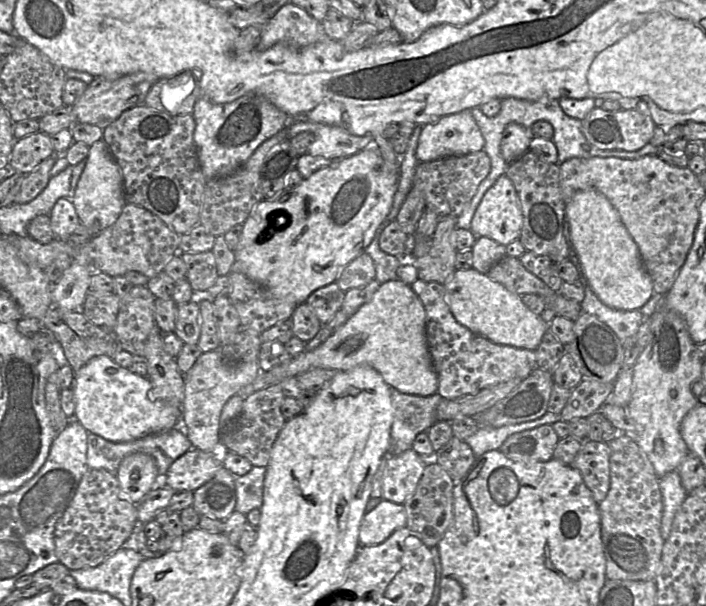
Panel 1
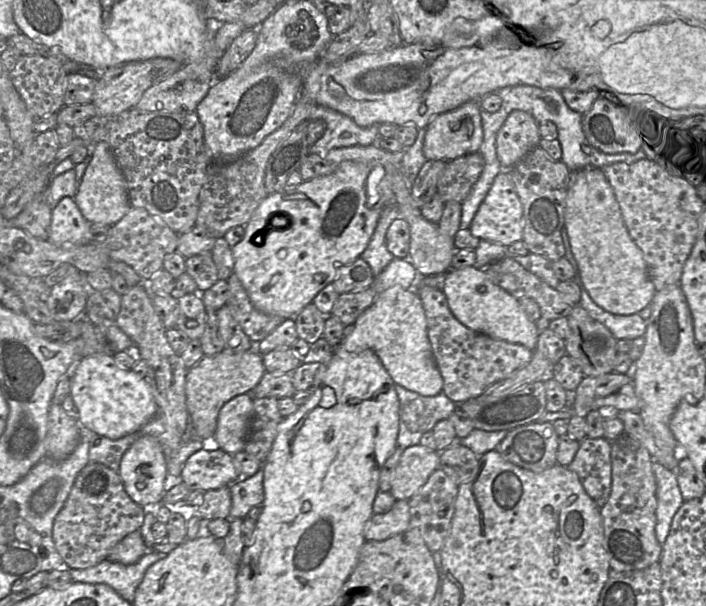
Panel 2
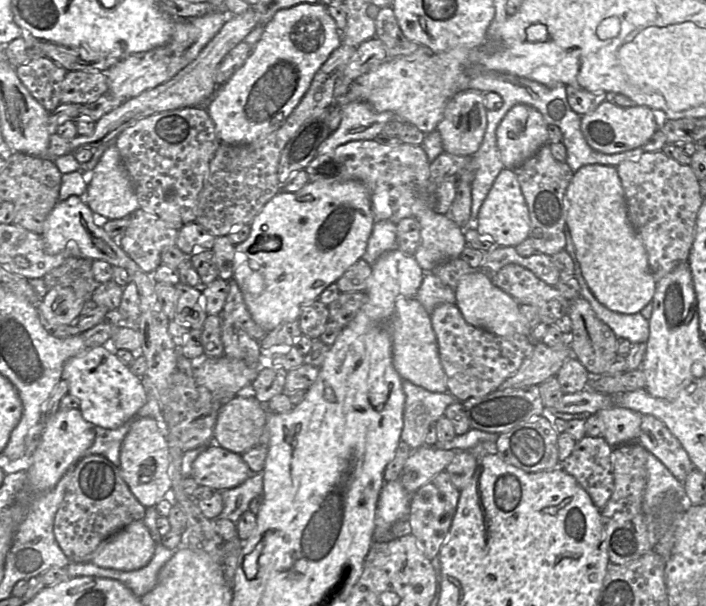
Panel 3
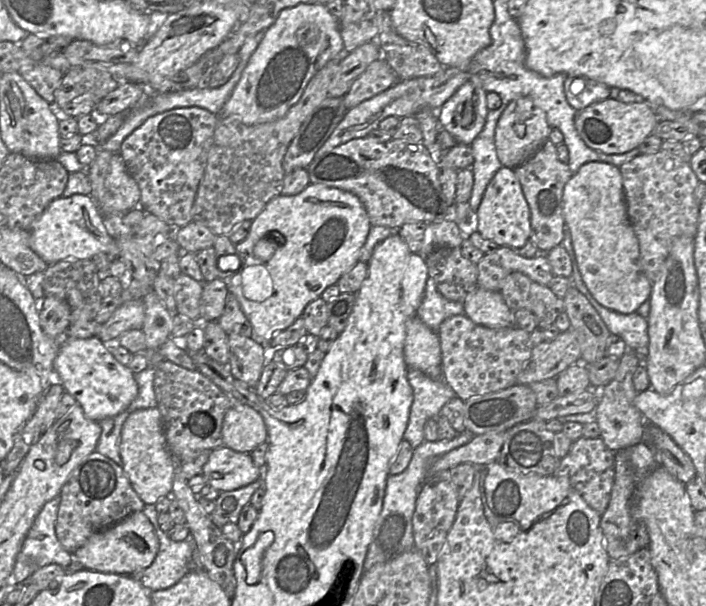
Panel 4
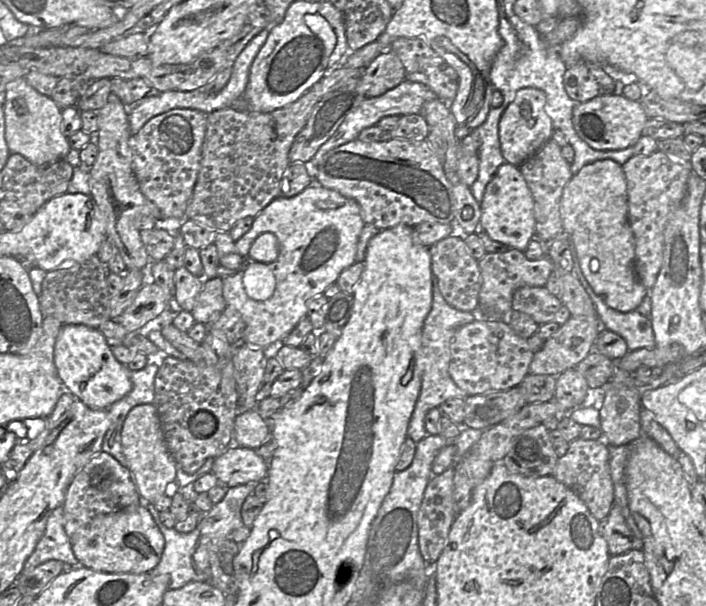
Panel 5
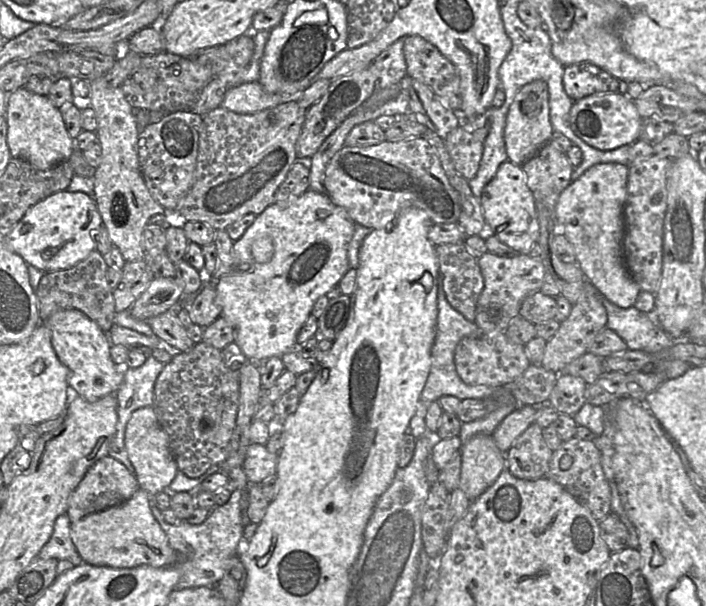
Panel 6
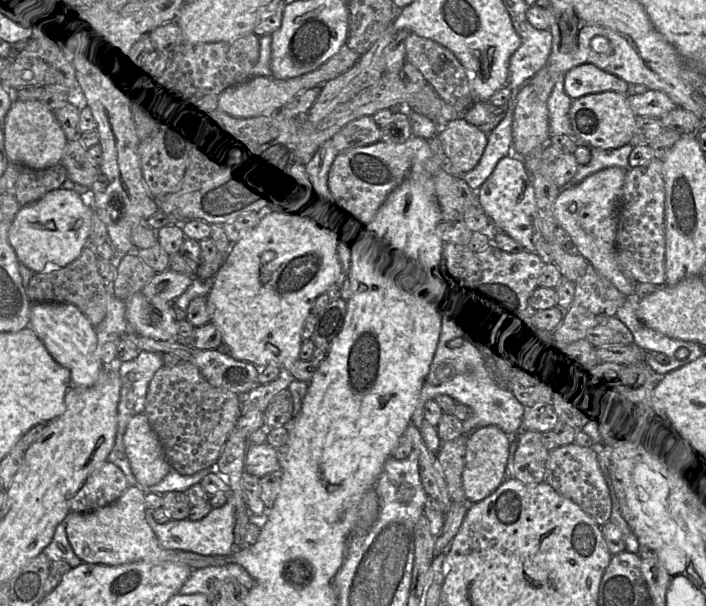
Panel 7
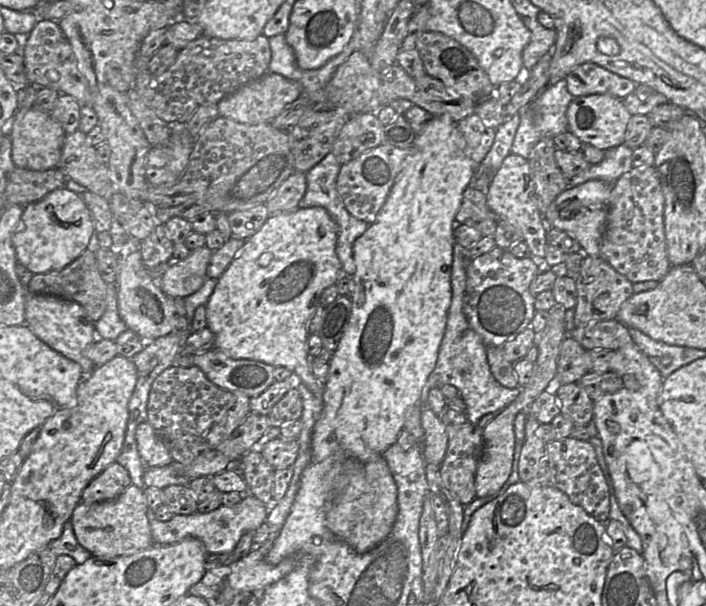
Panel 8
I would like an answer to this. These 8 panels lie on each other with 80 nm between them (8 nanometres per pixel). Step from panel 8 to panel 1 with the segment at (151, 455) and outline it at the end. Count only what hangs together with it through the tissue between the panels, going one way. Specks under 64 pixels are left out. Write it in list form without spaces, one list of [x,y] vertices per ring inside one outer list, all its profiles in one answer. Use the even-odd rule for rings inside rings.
[[[134,453],[126,456],[120,463],[117,479],[129,500],[136,503],[152,489],[158,475],[152,456]]]

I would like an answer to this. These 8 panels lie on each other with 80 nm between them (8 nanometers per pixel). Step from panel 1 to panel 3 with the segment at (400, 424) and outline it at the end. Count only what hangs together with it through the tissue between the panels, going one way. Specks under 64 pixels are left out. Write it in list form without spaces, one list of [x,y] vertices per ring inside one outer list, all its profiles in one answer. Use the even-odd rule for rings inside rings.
[[[402,379],[402,389],[405,404],[400,439],[416,449],[425,445],[429,427],[435,425],[446,408],[458,400],[449,392],[430,392],[406,379]]]

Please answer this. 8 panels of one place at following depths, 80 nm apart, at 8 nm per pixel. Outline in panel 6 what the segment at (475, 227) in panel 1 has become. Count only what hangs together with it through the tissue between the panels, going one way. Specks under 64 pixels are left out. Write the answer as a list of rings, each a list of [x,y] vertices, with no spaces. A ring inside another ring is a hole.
[[[509,160],[500,164],[494,177],[484,187],[479,198],[486,226],[501,242],[518,254],[529,255],[537,242],[539,223],[535,197],[527,185],[522,166]]]

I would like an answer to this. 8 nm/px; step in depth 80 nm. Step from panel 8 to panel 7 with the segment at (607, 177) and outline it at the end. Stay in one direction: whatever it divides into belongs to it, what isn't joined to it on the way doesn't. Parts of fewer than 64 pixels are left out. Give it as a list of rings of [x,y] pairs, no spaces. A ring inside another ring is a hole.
[[[629,143],[615,149],[597,149],[589,147],[591,160],[588,164],[580,166],[570,182],[561,189],[577,185],[589,175],[608,167],[620,167],[627,170],[629,167],[629,155],[633,149]]]

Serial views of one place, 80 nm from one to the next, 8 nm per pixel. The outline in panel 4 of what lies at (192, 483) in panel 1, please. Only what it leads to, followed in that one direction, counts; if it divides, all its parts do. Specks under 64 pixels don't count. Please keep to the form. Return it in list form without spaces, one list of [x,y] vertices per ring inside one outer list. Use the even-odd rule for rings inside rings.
[[[220,446],[212,449],[203,466],[202,475],[206,485],[223,492],[238,489],[260,479],[262,469],[254,464],[249,453]]]

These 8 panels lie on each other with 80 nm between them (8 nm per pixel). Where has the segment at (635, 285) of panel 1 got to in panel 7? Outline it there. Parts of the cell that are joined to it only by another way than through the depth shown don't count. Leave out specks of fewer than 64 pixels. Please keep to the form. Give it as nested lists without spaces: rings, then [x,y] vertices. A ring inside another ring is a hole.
[[[608,167],[589,175],[577,185],[561,189],[553,204],[553,214],[557,226],[571,236],[579,254],[628,297],[635,292],[635,284],[621,271],[615,248],[619,203],[626,171],[620,167]]]

